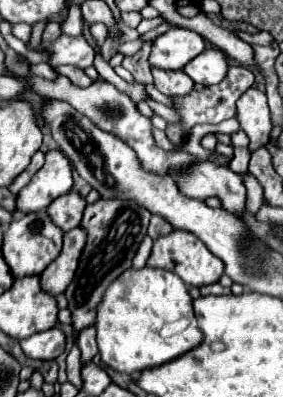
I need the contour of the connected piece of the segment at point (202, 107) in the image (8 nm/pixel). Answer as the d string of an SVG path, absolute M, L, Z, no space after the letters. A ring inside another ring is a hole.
M230 67L228 69L228 75L224 77L222 83L218 85L212 85L212 87L206 87L204 89L204 95L196 95L196 93L190 93L190 97L174 97L176 105L178 105L178 113L182 115L182 127L176 127L176 125L168 125L166 129L166 135L170 141L174 143L180 143L182 141L182 129L190 131L192 125L196 123L220 123L224 119L230 119L236 115L236 101L238 97L250 89L254 83L254 73L250 69L244 69L244 67Z

